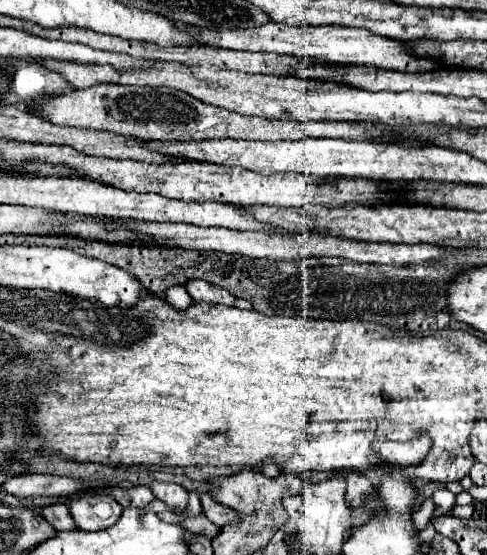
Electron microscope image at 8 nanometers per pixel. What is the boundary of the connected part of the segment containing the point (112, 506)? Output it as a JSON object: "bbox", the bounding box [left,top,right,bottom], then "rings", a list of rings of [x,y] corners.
{"bbox":[68,495,122,531],"rings":[[[80,495],[68,505],[70,515],[82,531],[102,531],[112,527],[122,515],[122,505],[110,495]]]}

